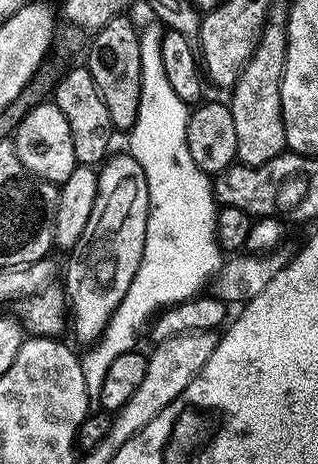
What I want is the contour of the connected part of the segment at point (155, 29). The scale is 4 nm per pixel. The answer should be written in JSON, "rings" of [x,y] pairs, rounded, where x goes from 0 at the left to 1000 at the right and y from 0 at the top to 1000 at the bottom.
{"rings":[[[478,45],[465,60],[440,67],[440,216],[434,218],[434,252],[421,261],[415,280],[399,284],[399,323],[415,341],[447,356],[447,373],[459,373],[465,401],[465,483],[459,485],[459,528],[447,537],[447,563],[434,571],[434,588],[421,588],[421,606],[409,606],[409,623],[396,623],[396,640],[371,649],[371,666],[327,703],[327,716],[311,731],[274,750],[277,759],[252,765],[258,815],[270,821],[280,871],[314,866],[321,819],[346,795],[346,778],[384,769],[384,761],[418,754],[431,746],[428,720],[450,700],[453,688],[469,690],[506,666],[531,664],[544,655],[575,653],[579,647],[610,644],[664,612],[698,573],[698,534],[692,517],[679,513],[676,470],[657,468],[654,455],[676,457],[686,440],[673,427],[673,394],[657,379],[610,356],[610,338],[597,338],[597,321],[585,313],[585,269],[597,246],[594,224],[569,218],[560,200],[522,175],[522,153],[509,149],[509,119],[503,91],[516,78],[506,52]]]}

